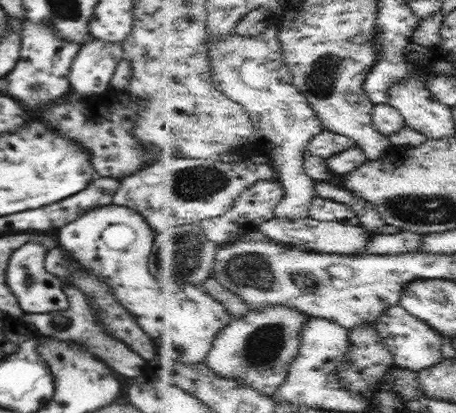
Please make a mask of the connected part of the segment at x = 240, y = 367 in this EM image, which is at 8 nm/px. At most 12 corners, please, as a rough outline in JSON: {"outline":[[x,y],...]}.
{"outline":[[252,307],[206,361],[274,397],[312,317]]}

